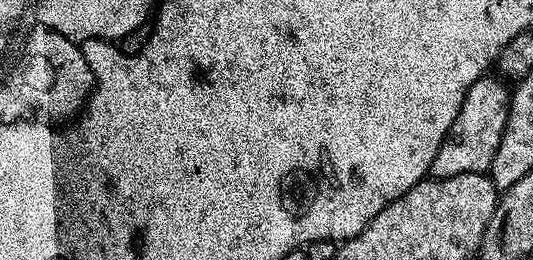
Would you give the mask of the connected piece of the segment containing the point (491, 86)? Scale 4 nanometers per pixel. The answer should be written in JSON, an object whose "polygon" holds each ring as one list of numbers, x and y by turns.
{"polygon":[[491,77,479,78,469,88,469,92,465,92,461,112,457,112,457,120,453,120,449,132,443,137,441,148,437,148,437,156,433,156,430,177,448,178,462,174,487,174,490,171,493,156,497,156,501,136,507,127,507,113,511,103,508,83,498,77]]}

